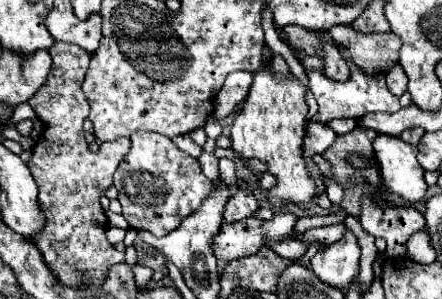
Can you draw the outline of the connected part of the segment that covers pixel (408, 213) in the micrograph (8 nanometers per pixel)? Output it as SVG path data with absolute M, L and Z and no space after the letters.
M374 200L362 202L362 226L376 238L386 240L388 258L406 256L406 240L426 226L426 218L416 208L390 208Z

